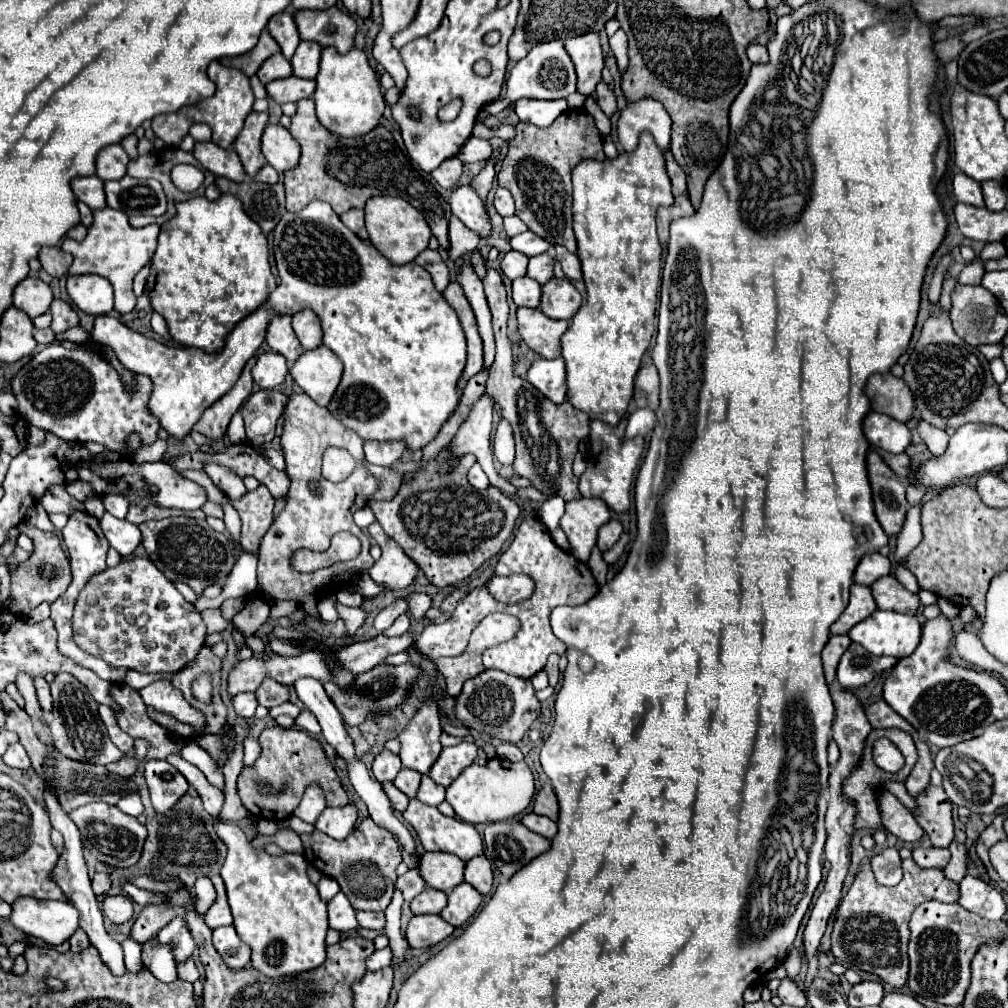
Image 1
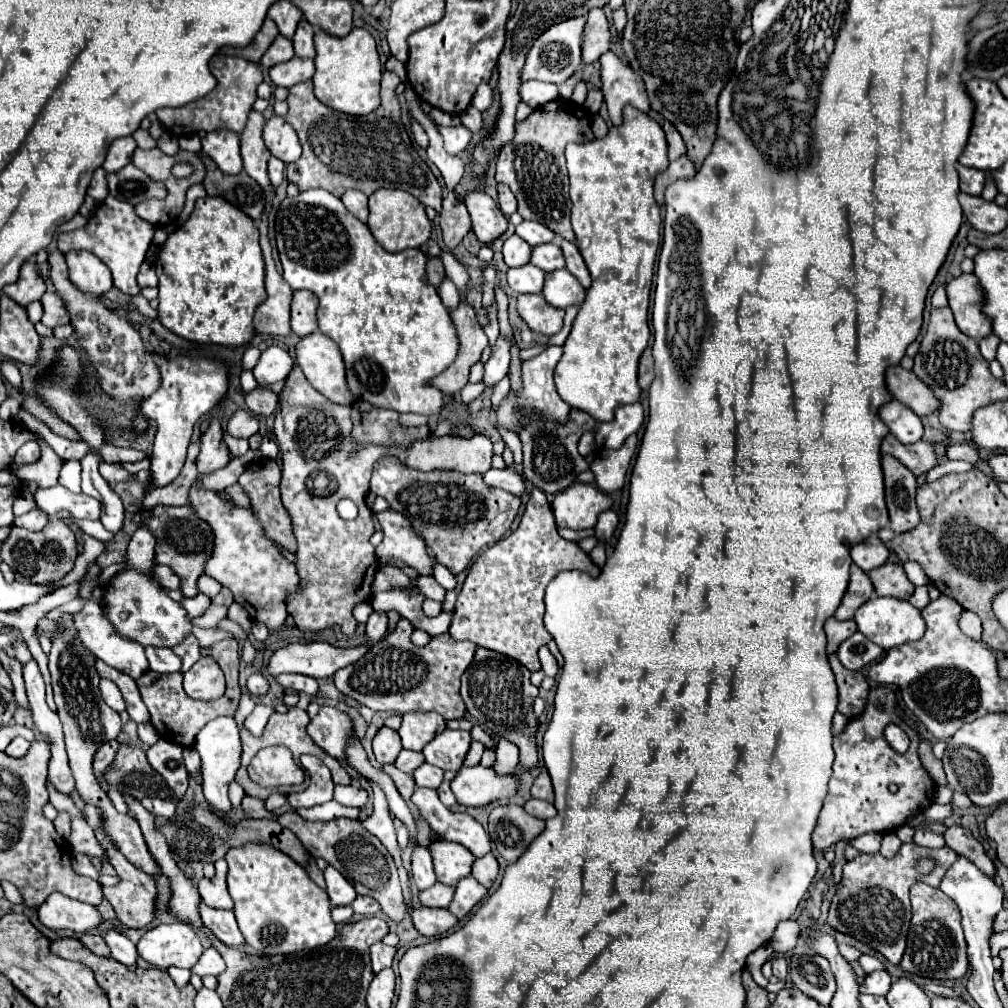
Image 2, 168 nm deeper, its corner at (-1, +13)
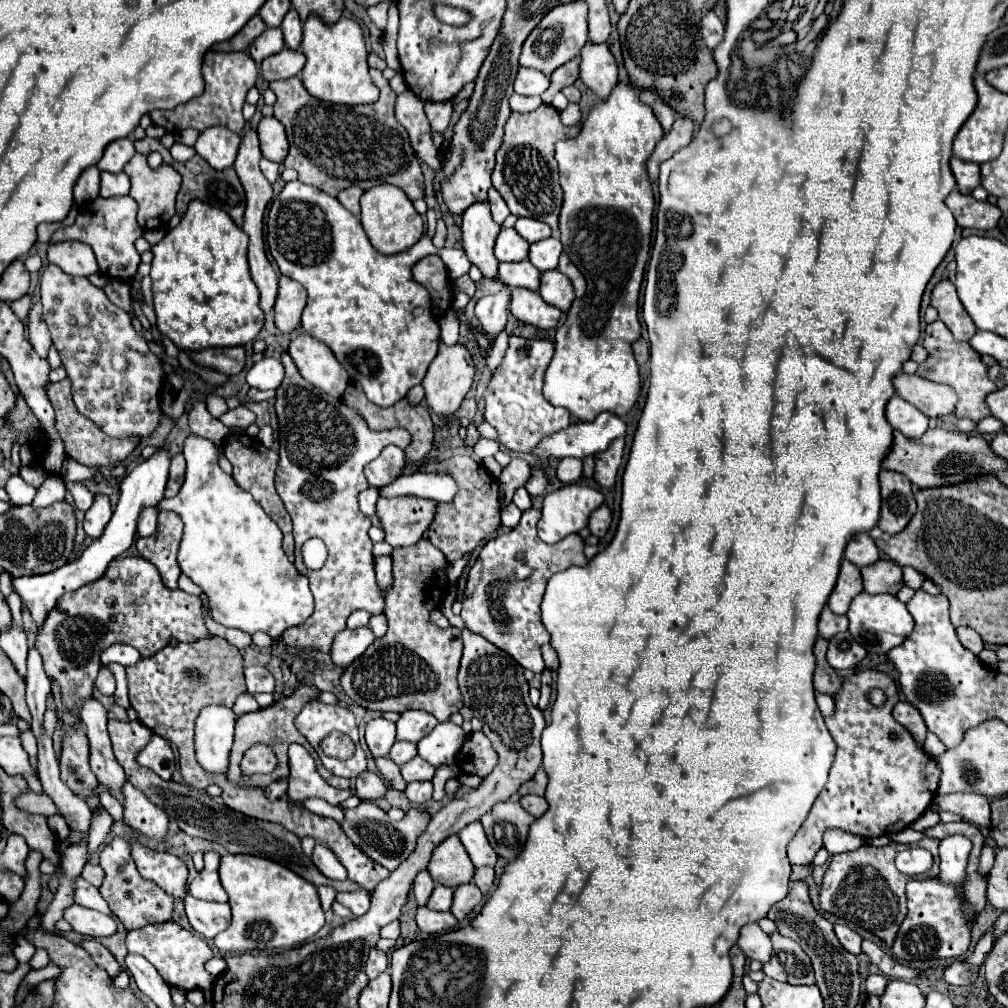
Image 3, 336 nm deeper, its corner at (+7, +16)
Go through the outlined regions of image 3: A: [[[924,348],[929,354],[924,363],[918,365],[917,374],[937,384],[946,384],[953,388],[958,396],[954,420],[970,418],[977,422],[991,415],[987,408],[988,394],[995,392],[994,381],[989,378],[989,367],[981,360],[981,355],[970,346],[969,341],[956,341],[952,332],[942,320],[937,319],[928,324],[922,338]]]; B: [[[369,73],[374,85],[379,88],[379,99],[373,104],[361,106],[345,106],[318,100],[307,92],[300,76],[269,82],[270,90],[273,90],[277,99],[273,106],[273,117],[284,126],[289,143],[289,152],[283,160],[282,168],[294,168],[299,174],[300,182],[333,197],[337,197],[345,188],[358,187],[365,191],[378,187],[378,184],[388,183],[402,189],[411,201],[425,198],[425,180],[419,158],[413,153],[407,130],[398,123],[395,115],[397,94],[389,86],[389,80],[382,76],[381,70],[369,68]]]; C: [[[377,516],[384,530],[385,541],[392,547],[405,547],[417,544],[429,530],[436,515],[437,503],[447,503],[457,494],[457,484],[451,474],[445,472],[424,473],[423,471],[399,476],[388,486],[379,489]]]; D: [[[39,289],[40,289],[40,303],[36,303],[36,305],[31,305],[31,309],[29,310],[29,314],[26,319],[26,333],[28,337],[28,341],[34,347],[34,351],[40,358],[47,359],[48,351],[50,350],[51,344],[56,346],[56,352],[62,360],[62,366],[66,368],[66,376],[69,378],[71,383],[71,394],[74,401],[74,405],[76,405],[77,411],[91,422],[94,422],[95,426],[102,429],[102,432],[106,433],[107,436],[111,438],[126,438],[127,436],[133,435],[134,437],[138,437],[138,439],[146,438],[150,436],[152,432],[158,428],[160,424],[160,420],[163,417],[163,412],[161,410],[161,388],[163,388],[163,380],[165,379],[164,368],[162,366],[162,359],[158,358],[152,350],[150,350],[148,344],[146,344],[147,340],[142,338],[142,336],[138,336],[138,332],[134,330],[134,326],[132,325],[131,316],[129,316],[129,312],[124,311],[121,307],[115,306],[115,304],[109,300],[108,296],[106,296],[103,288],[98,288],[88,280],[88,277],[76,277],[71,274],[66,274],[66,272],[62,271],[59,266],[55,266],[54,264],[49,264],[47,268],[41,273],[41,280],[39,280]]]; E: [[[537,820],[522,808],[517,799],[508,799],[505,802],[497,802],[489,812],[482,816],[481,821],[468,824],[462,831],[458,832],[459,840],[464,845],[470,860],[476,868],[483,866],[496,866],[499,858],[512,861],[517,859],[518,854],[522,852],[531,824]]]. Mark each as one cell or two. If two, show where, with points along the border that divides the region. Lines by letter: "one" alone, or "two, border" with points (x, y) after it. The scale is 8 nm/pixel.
A: one
B: one
C: two, border (380, 495), (410, 495), (431, 498), (437, 502)
D: two, border (41, 302), (42, 319), (52, 343)
E: two, border (481, 821), (480, 823), (489, 845), (500, 856)

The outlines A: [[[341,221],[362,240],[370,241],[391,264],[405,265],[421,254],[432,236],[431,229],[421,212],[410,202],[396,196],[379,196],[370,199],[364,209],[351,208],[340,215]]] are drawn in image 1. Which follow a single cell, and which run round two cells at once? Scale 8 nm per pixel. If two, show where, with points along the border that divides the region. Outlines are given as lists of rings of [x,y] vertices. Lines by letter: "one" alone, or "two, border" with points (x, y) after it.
A: two, border (364, 209), (363, 218), (368, 240)

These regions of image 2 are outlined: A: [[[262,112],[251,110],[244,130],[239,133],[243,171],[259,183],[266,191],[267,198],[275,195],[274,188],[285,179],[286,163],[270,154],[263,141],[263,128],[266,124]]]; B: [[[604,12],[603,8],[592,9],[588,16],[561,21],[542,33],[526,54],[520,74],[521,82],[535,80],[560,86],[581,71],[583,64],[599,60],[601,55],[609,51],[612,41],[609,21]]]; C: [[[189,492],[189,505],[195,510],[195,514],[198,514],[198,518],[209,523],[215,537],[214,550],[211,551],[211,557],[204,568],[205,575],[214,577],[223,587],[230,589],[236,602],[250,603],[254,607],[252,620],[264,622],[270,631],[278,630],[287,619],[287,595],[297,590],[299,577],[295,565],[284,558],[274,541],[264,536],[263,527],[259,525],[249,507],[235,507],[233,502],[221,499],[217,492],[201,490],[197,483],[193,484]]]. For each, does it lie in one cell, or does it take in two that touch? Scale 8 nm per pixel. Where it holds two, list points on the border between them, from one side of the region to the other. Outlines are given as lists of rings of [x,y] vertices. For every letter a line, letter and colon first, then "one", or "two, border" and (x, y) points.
A: two, border (271, 156), (267, 160), (266, 174), (273, 188)
B: two, border (587, 16), (582, 28), (580, 44), (580, 57), (583, 63)
C: one

